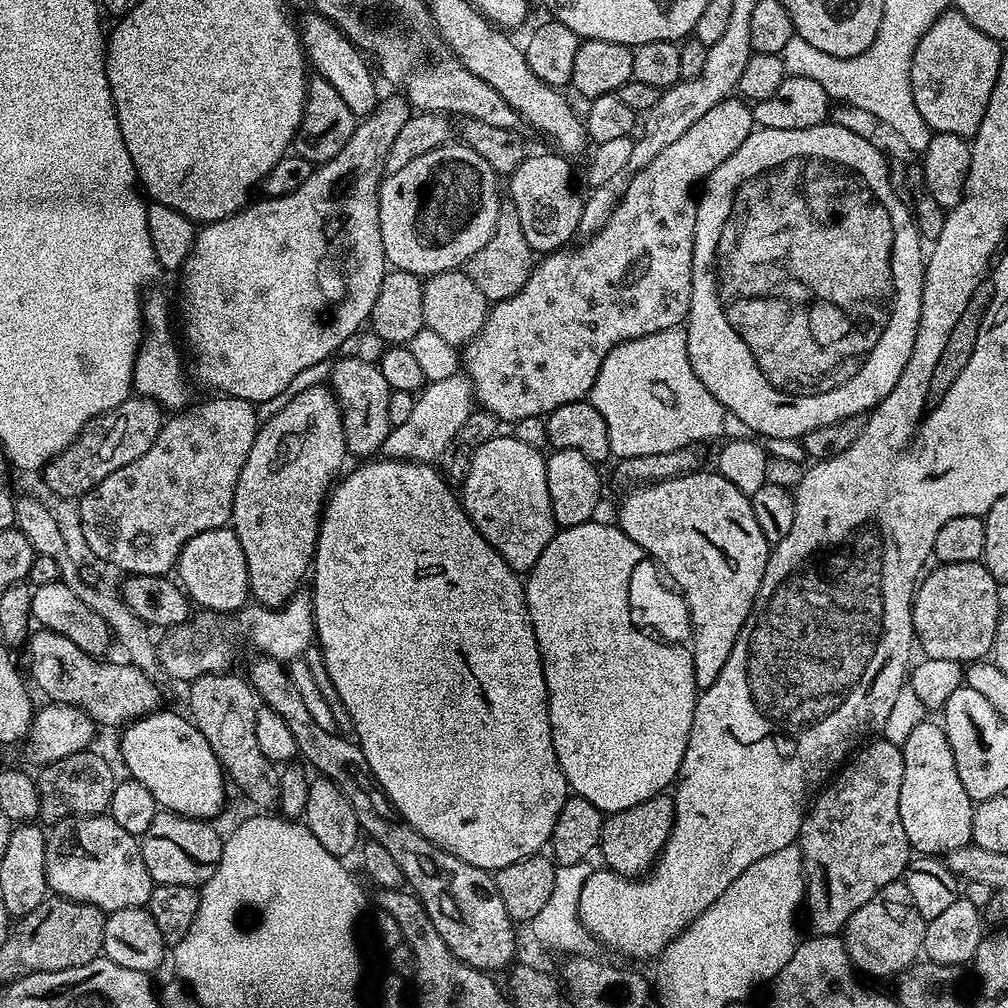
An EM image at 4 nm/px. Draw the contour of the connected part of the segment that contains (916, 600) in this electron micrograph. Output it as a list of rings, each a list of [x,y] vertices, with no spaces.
[[[980,560],[940,564],[932,573],[930,572],[917,583],[912,598],[912,630],[919,651],[921,648],[924,651],[923,655],[929,660],[946,658],[961,662],[983,661],[991,653],[992,644],[995,642],[996,627],[1002,615],[1001,585],[996,583],[988,567]]]

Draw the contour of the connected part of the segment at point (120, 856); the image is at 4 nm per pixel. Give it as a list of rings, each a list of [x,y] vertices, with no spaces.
[[[70,814],[51,825],[44,842],[49,889],[57,897],[92,904],[105,914],[147,905],[154,885],[142,862],[139,839],[126,834],[111,816],[96,815],[100,814]]]

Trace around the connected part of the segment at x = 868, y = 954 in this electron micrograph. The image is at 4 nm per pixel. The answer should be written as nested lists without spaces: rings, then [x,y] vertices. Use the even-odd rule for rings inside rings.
[[[897,882],[882,886],[866,906],[854,910],[842,929],[842,939],[848,957],[861,973],[895,977],[917,963],[923,953],[925,923],[922,914],[918,914],[918,906],[914,906],[914,898],[910,898],[910,890],[903,882]]]

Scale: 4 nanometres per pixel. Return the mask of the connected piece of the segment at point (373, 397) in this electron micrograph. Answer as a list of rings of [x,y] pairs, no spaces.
[[[357,355],[341,359],[331,365],[330,387],[340,401],[346,446],[353,457],[372,458],[383,449],[393,427],[388,414],[392,387],[382,378],[382,370],[376,364],[361,360]]]

